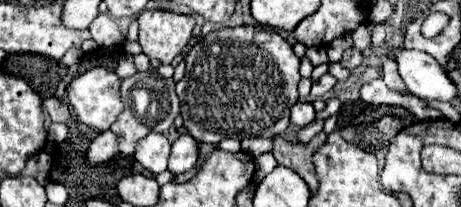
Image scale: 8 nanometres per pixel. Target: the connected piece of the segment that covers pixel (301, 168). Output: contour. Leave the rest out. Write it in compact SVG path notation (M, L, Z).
M325 132L317 134L309 144L291 144L291 142L283 140L281 136L275 136L271 154L275 156L275 160L279 164L285 164L285 166L293 168L297 174L301 174L301 178L309 184L309 188L315 190L317 188L317 178L315 178L315 168L311 164L311 156L315 154L315 150L325 140L327 140Z

